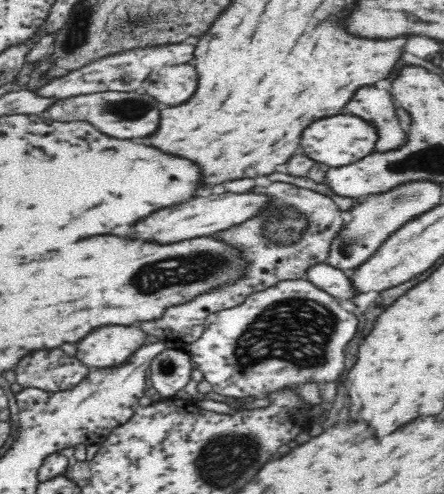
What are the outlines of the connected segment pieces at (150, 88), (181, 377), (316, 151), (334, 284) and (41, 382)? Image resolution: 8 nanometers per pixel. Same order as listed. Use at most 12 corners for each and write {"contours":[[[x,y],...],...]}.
{"contours":[[[190,64],[150,72],[152,98],[180,106],[192,98],[198,74]],[[164,350],[150,366],[158,394],[176,398],[192,378],[186,350]],[[354,114],[312,122],[300,150],[330,168],[376,150],[380,130]],[[312,266],[306,274],[312,284],[340,300],[360,294],[350,272]],[[60,348],[32,352],[14,368],[20,386],[70,390],[90,374]]]}

